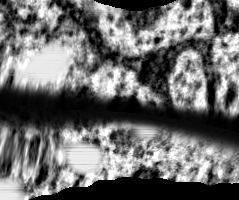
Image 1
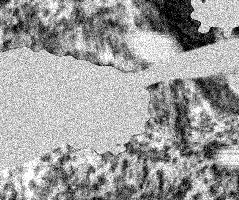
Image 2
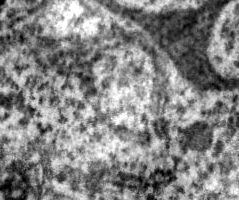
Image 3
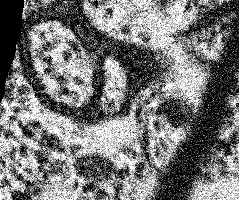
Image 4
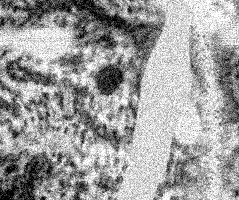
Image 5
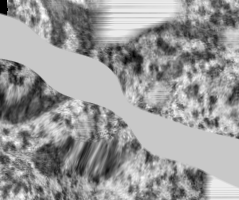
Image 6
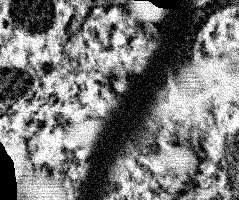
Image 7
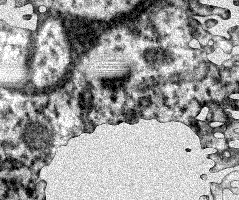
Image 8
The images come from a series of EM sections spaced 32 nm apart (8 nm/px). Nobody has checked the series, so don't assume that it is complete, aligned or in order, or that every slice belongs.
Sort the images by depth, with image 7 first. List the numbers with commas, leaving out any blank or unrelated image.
7, 2, 3, 6, 4, 5, 8, 1

